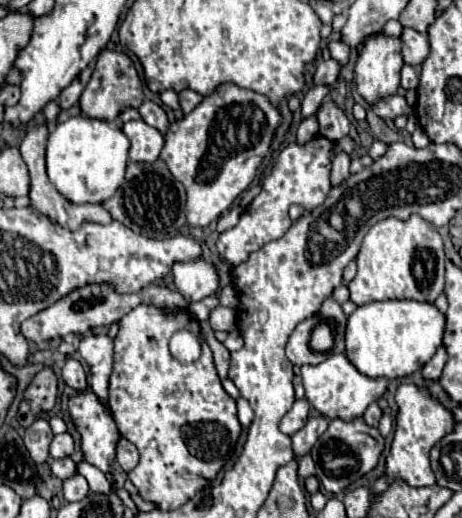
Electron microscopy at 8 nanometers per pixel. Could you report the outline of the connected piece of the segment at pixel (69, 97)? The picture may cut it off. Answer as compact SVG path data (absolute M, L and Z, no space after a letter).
M91 69L83 71L67 89L61 91L61 95L59 95L59 105L61 105L61 109L69 109L69 107L73 107L73 105L79 101L81 91L83 91L83 87L87 85L89 77L91 77Z

